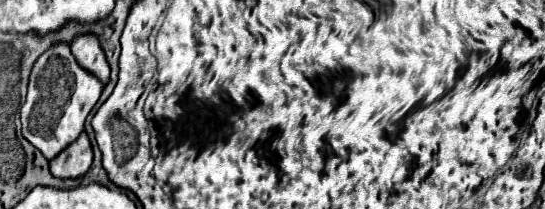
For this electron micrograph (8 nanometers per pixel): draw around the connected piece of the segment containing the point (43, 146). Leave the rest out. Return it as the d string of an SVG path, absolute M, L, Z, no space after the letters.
M70 45L50 47L34 65L28 85L28 97L22 105L22 135L28 139L48 161L64 151L84 131L84 121L94 109L102 93L102 83L88 75L72 57Z

